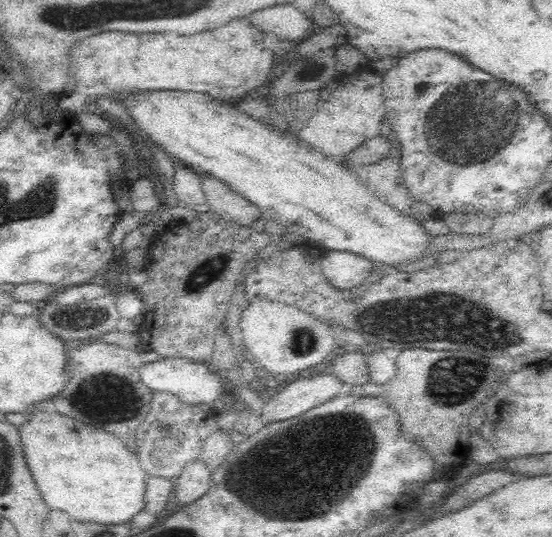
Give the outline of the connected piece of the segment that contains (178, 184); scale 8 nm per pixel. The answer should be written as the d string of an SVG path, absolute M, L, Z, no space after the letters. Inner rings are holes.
M186 166L186 169L176 169L174 173L169 173L169 178L172 191L179 201L182 201L182 205L190 207L207 203L197 170Z

